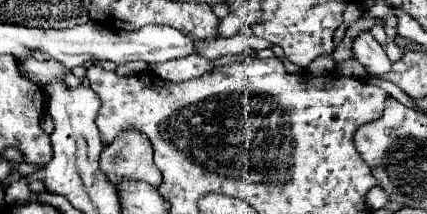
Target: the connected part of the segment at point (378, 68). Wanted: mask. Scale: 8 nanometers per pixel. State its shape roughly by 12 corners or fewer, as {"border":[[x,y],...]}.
{"border":[[368,31],[354,41],[354,59],[368,75],[386,75],[390,61]]}

